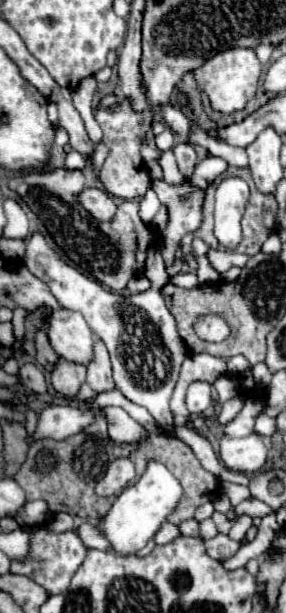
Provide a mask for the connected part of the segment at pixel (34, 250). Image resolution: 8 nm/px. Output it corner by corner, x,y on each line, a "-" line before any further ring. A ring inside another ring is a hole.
33,233
29,237
23,263
35,277
49,285
61,307
79,311
93,329
93,333
103,339
111,355
113,379
117,389
129,401
143,405
159,425
171,427
173,415
169,411
169,397
177,383
181,363
189,355
189,351
175,329
175,319
165,307
165,299
161,297
161,289
169,283
169,275
161,259
161,247
153,245
147,253
145,277
149,279
151,287
143,293
133,295
113,295
103,289
101,283
97,283
93,277
87,277
81,271
65,265
53,253
53,249
47,247
45,239
39,233

